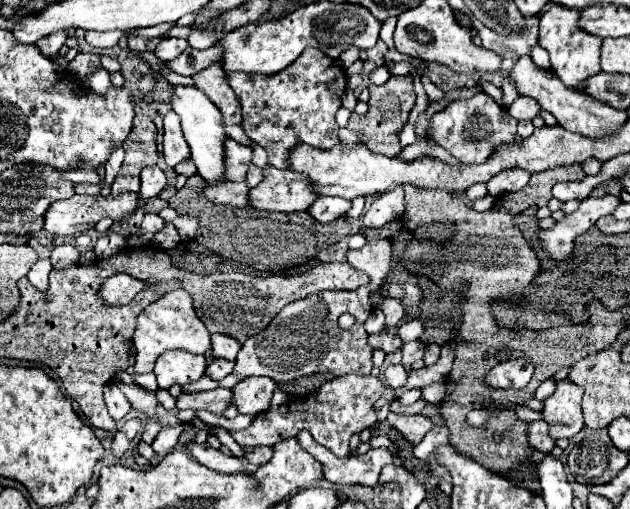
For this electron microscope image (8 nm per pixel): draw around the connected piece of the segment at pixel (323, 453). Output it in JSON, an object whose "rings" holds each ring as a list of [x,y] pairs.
{"rings":[[[298,432],[300,446],[310,452],[324,468],[324,478],[334,484],[366,484],[374,486],[380,480],[380,472],[384,466],[392,464],[396,456],[388,448],[374,448],[362,456],[346,456],[340,458],[332,454],[328,448],[322,448],[310,432]]]}

